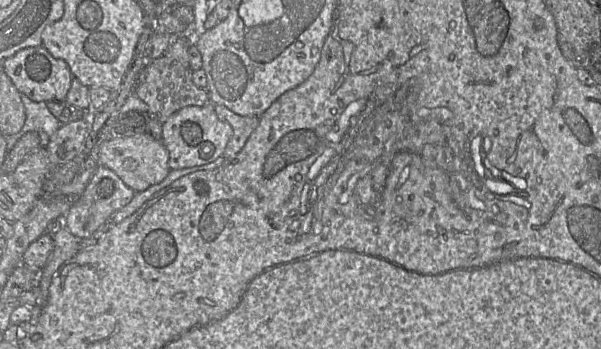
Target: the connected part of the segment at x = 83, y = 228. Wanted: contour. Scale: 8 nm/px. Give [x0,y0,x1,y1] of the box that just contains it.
[63,165,135,237]

